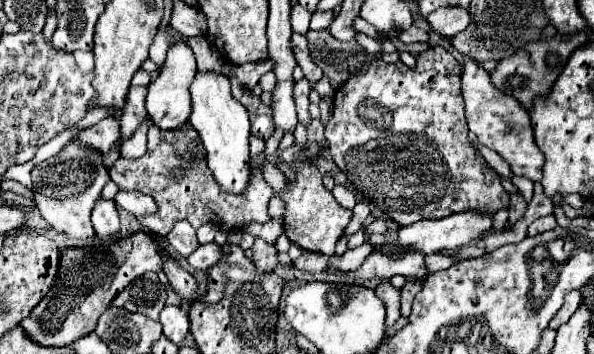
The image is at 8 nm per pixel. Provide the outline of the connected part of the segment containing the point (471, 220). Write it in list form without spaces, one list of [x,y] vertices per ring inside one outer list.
[[[482,212],[452,214],[452,216],[440,218],[440,220],[420,220],[420,222],[414,222],[410,226],[398,228],[398,250],[434,254],[434,252],[466,246],[472,240],[482,238],[488,230],[492,230],[492,216],[482,216]]]

